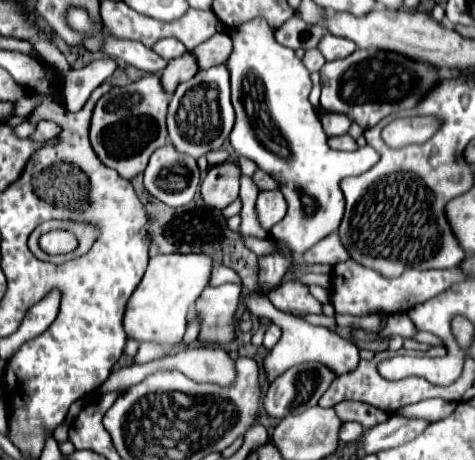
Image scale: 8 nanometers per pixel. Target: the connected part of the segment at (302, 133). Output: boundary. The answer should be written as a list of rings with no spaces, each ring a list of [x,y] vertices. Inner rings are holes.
[[[255,20],[235,28],[229,32],[233,40],[233,52],[225,66],[231,74],[231,102],[237,114],[235,128],[231,132],[231,146],[239,156],[245,156],[253,160],[263,172],[273,176],[279,184],[281,194],[285,196],[289,210],[285,218],[275,224],[269,232],[269,236],[283,244],[293,254],[305,254],[311,246],[315,246],[319,240],[335,232],[341,224],[343,210],[345,210],[345,198],[339,188],[339,182],[345,176],[359,176],[367,172],[375,162],[379,162],[379,154],[375,148],[365,146],[357,148],[355,152],[337,152],[331,150],[327,144],[327,136],[321,128],[319,116],[315,108],[309,102],[311,92],[311,78],[305,64],[295,56],[291,48],[285,48],[275,42],[273,32],[267,24],[259,24]]]

